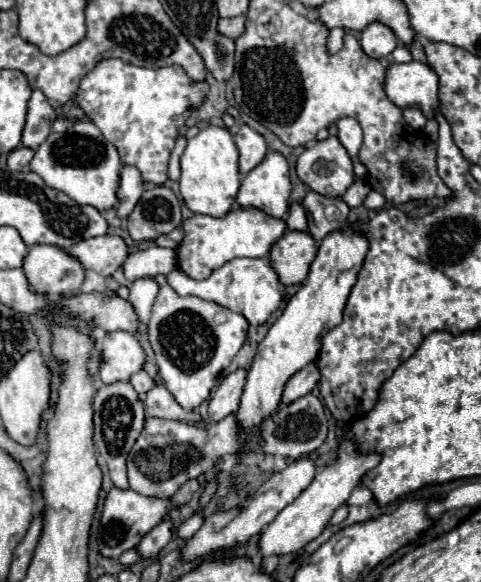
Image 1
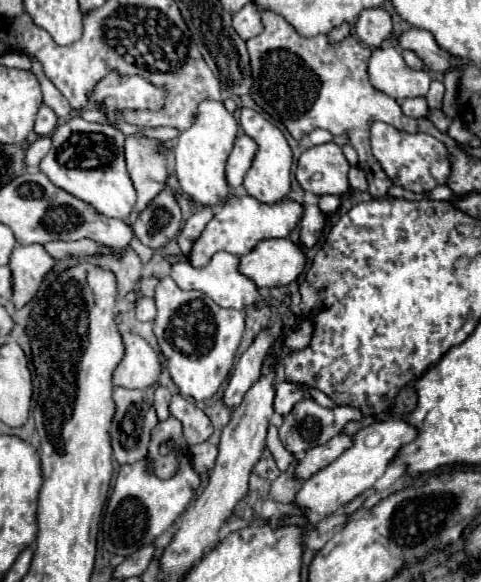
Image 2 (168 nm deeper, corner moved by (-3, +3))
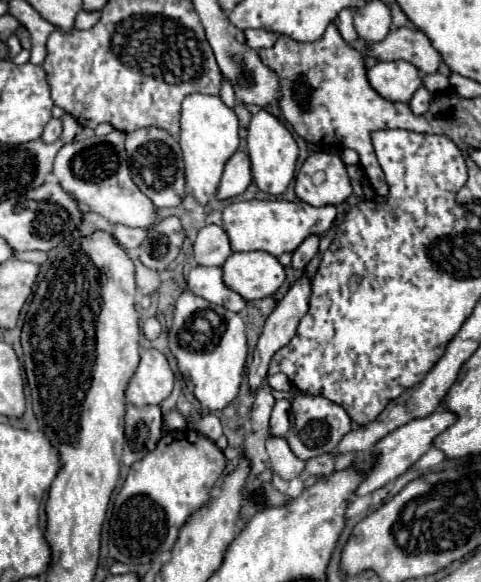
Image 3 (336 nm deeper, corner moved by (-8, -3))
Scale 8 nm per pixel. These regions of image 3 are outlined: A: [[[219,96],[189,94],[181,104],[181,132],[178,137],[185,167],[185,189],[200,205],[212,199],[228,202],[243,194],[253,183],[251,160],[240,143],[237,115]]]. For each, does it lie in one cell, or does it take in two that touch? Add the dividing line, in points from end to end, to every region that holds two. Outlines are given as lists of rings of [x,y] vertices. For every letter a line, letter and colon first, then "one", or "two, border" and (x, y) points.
A: two, border (240, 148), (227, 160), (223, 168), (219, 186), (215, 193), (216, 197)

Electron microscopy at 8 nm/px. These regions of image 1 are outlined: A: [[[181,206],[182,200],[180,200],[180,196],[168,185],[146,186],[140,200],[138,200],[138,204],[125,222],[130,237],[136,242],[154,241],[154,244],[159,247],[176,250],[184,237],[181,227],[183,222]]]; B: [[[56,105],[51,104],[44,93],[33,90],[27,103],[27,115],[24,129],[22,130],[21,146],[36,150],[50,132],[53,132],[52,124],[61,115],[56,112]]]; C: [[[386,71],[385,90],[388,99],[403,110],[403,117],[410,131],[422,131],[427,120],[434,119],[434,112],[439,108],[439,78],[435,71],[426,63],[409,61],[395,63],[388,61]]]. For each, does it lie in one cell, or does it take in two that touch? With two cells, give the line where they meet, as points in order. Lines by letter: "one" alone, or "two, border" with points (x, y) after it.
A: two, border (180, 226), (159, 234), (152, 240)
B: one
C: two, border (402, 109), (407, 107), (416, 108), (426, 120)

